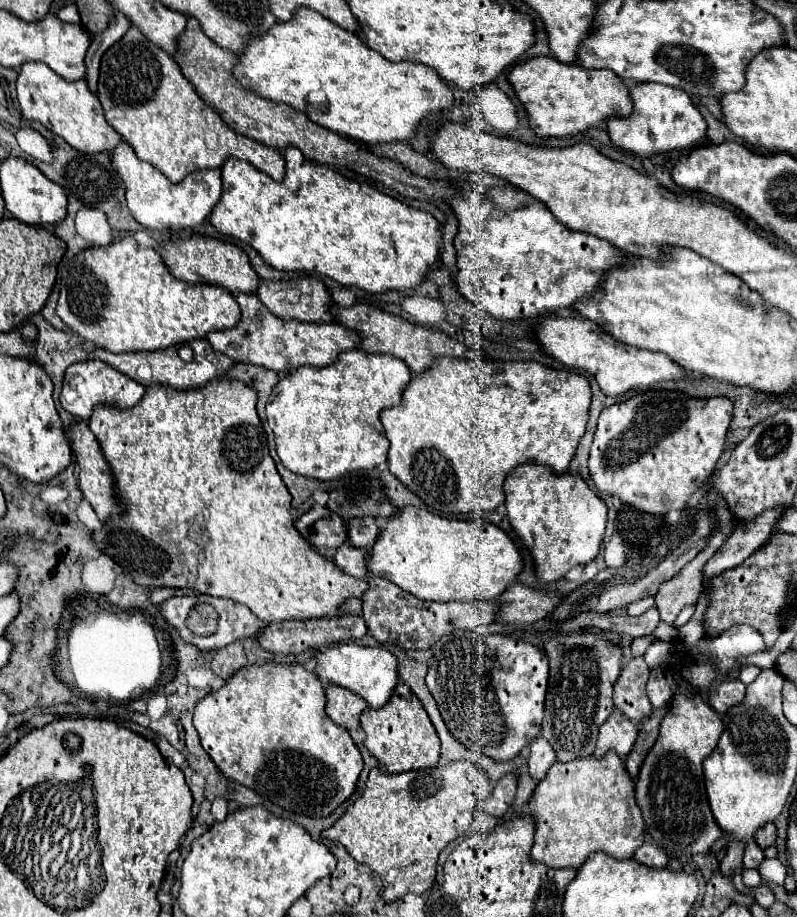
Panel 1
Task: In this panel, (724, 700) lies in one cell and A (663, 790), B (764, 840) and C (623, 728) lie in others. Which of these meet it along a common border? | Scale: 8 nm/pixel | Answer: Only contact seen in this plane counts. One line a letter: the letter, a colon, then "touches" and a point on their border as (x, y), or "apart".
A: touches (712, 706)
B: apart
C: apart

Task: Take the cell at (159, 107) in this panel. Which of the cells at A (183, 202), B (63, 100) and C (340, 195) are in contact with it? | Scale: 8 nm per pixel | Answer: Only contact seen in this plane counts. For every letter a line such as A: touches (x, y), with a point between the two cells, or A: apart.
A: touches (159, 169)
B: touches (105, 118)
C: touches (258, 168)

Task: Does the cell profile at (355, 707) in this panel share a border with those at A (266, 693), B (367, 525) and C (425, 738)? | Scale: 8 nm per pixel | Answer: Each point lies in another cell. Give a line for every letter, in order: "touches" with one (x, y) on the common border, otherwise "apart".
A: touches (329, 716)
B: apart
C: touches (360, 714)

